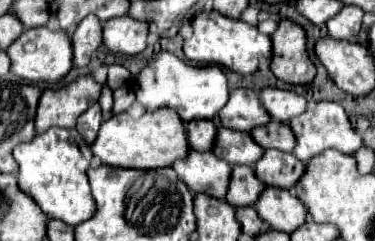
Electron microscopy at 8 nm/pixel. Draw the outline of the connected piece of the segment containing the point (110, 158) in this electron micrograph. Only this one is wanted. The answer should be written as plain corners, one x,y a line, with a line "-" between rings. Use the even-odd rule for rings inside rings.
160,107
156,111
148,111
142,117
134,119
130,113
120,113
110,117
100,125
98,137
92,143
92,153
110,167
136,167
136,169
156,169
168,167
174,159
184,157
190,149
186,127
182,119
172,111
172,107

